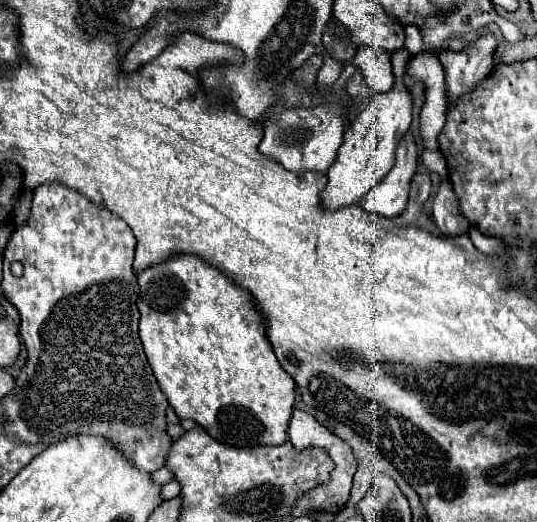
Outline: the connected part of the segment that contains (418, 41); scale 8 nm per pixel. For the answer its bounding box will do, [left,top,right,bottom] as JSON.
[406,27,424,53]

